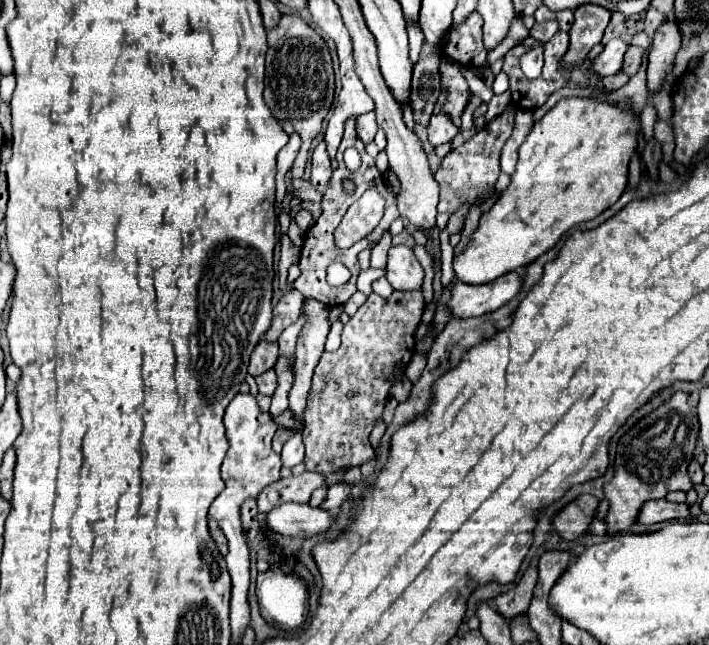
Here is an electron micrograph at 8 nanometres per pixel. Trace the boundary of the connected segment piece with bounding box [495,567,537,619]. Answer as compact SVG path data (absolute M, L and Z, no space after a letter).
M529 567L523 573L521 581L509 593L503 593L503 595L495 597L497 611L505 619L511 619L511 617L527 611L529 601L531 601L531 595L533 595L533 589L535 589L535 583L537 583L537 569L535 567Z

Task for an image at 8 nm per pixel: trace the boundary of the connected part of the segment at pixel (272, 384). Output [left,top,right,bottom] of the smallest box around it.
[255,369,277,395]

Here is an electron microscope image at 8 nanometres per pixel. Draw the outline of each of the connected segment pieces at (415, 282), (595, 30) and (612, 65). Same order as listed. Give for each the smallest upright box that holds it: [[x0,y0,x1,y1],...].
[[387,245,423,291],[561,5,611,71],[593,39,627,75]]

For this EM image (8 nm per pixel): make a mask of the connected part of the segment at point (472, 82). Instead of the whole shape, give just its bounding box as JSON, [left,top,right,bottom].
[459,64,493,103]

